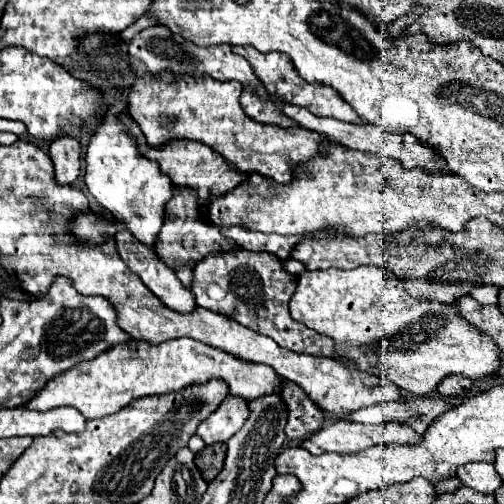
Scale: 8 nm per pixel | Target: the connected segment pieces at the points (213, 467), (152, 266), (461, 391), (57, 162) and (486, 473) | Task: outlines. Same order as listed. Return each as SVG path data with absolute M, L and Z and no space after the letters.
M212 444L196 454L196 466L200 468L206 482L212 482L220 474L224 458L226 458L226 444Z
M128 230L118 232L116 248L118 248L118 254L124 260L124 264L136 276L140 276L140 280L168 308L178 310L178 312L190 312L196 306L194 294L184 290L184 286L180 284L176 274L172 270L168 270L168 266L164 266L164 262L160 262L160 258L156 258L156 252L152 252L152 248L146 248L144 244L136 242L136 238L132 238L132 232L128 232Z
M448 376L440 382L438 386L438 394L442 396L464 396L472 390L474 382L470 378L464 378L464 376Z
M62 136L56 138L50 144L50 158L56 168L56 180L60 184L72 184L80 172L80 140L72 136Z
M470 462L466 466L460 466L458 478L464 486L474 488L478 492L486 492L486 494L494 492L496 488L502 486L502 482L494 470L494 464L490 464L490 462Z

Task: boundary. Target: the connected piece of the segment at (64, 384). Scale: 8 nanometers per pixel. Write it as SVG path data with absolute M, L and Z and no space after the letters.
M176 338L158 346L144 340L128 340L90 362L82 362L76 368L58 374L26 404L26 408L50 410L56 406L74 406L86 418L102 418L118 412L134 398L178 392L186 386L204 384L208 380L226 382L228 396L238 396L246 402L262 398L264 394L280 394L284 390L284 382L272 366L236 358L220 348L212 348L192 338Z

